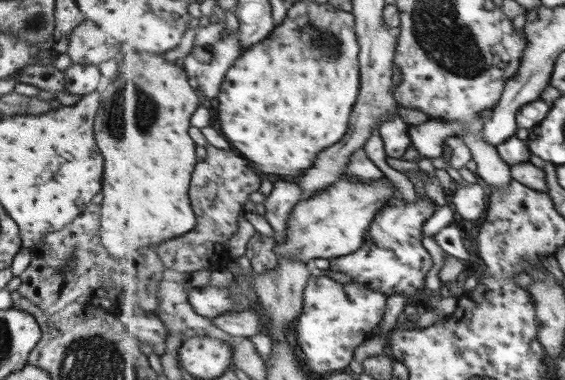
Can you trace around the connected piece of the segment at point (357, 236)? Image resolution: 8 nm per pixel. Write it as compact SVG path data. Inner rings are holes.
M341 178L333 186L315 194L311 200L302 200L297 204L286 224L286 239L276 243L274 251L279 258L297 259L303 263L317 258L335 260L353 254L364 245L373 220L389 206L389 202L393 202L393 198L401 199L401 195L389 179L381 178L365 185L356 178Z

